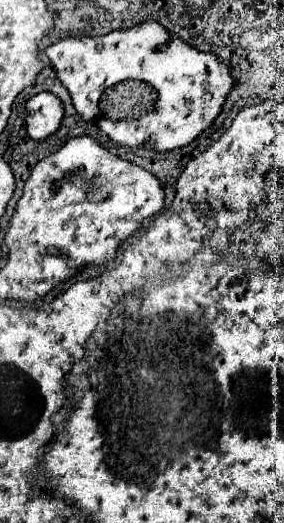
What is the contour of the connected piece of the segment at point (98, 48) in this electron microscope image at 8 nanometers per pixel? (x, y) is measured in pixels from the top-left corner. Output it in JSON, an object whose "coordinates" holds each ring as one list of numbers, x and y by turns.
{"coordinates":[[145,21,125,31,111,31,103,37,63,39,47,47,45,53,59,81,71,93,77,113,85,121,95,121,111,141,125,147,149,143,157,151,173,151,189,145,213,125,233,89,231,65,219,61,215,53,193,49,157,21]]}

